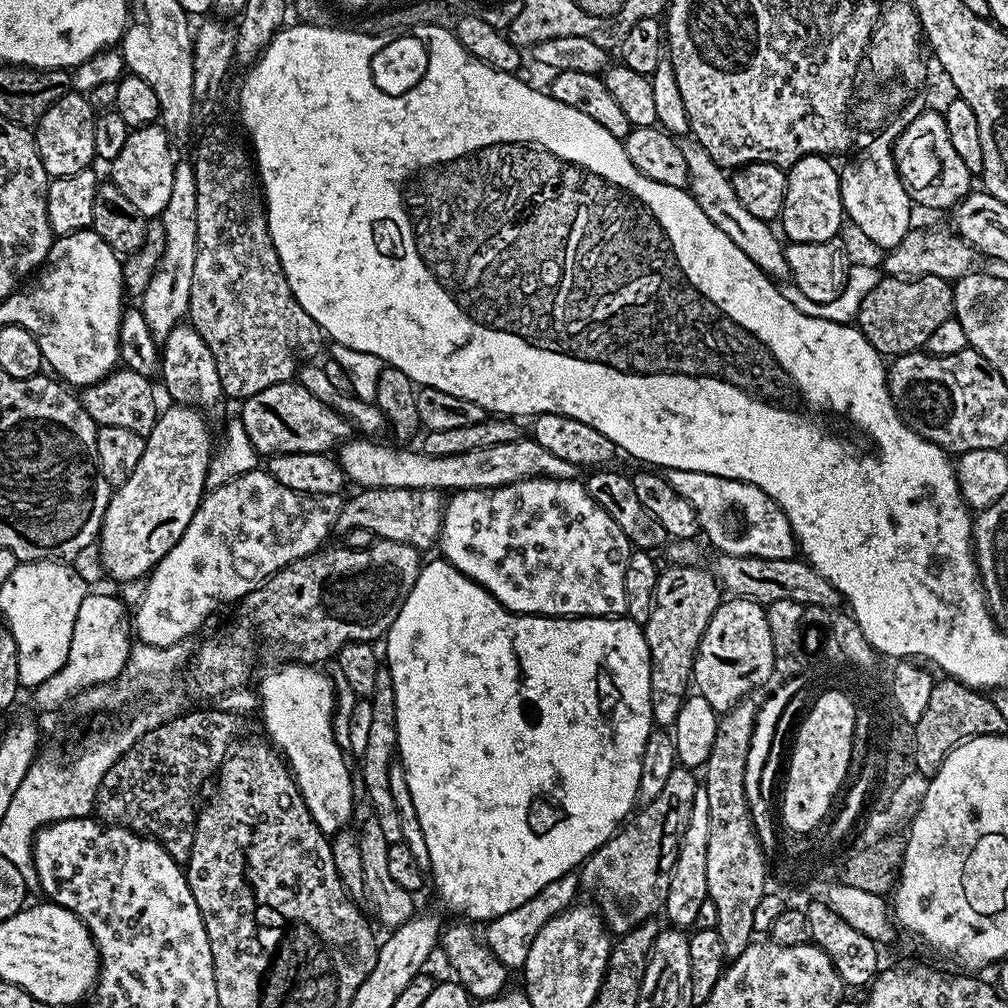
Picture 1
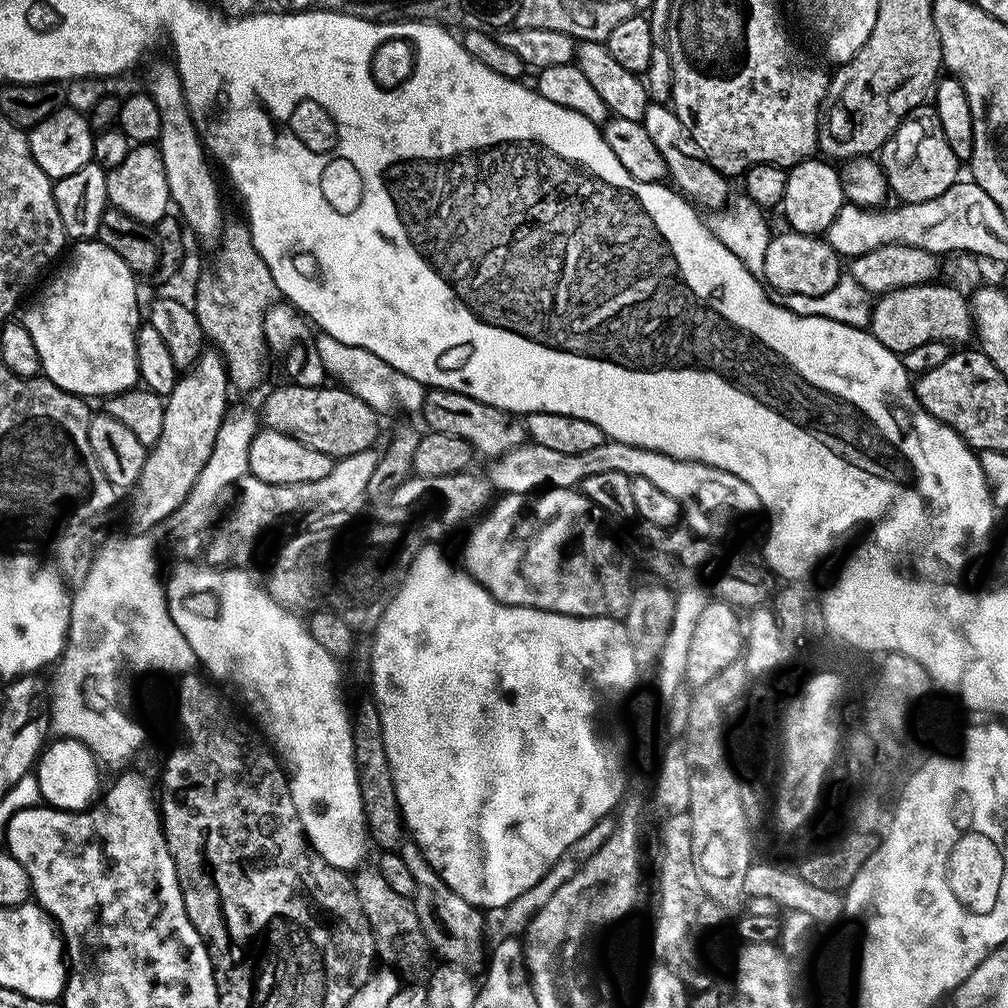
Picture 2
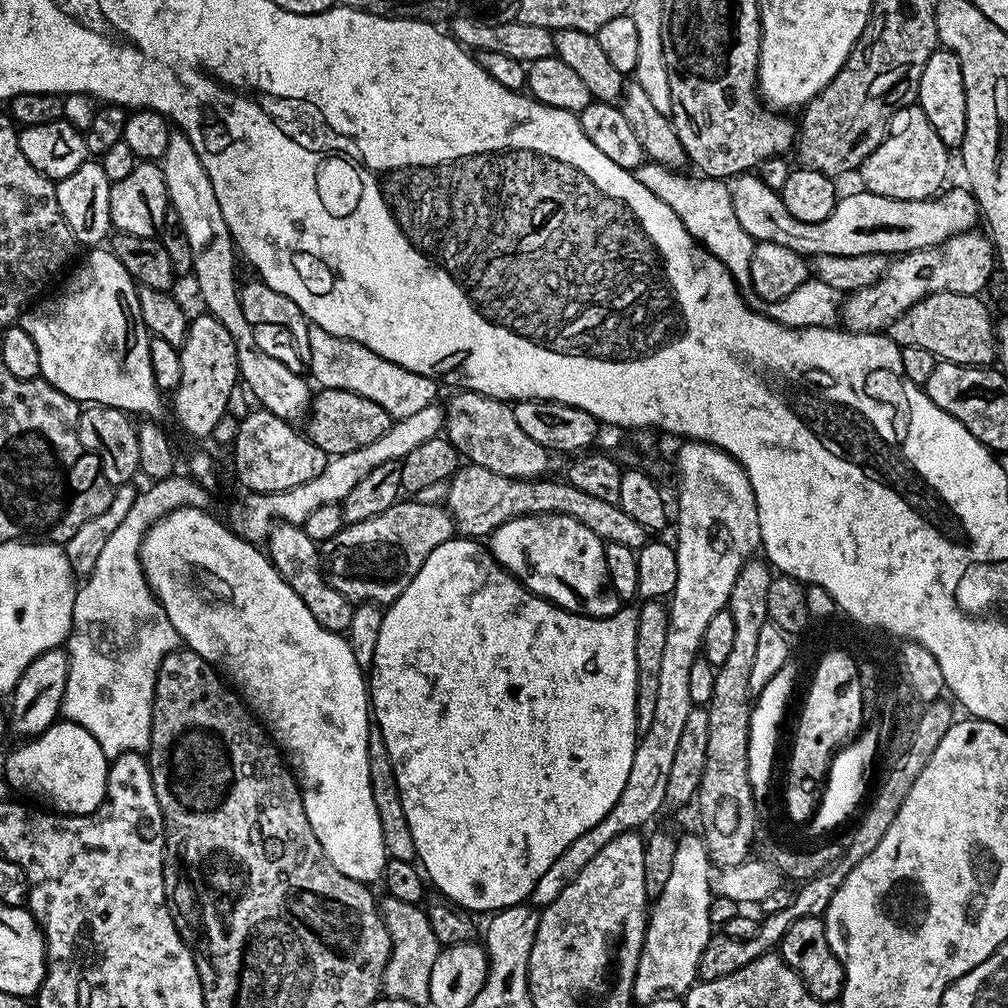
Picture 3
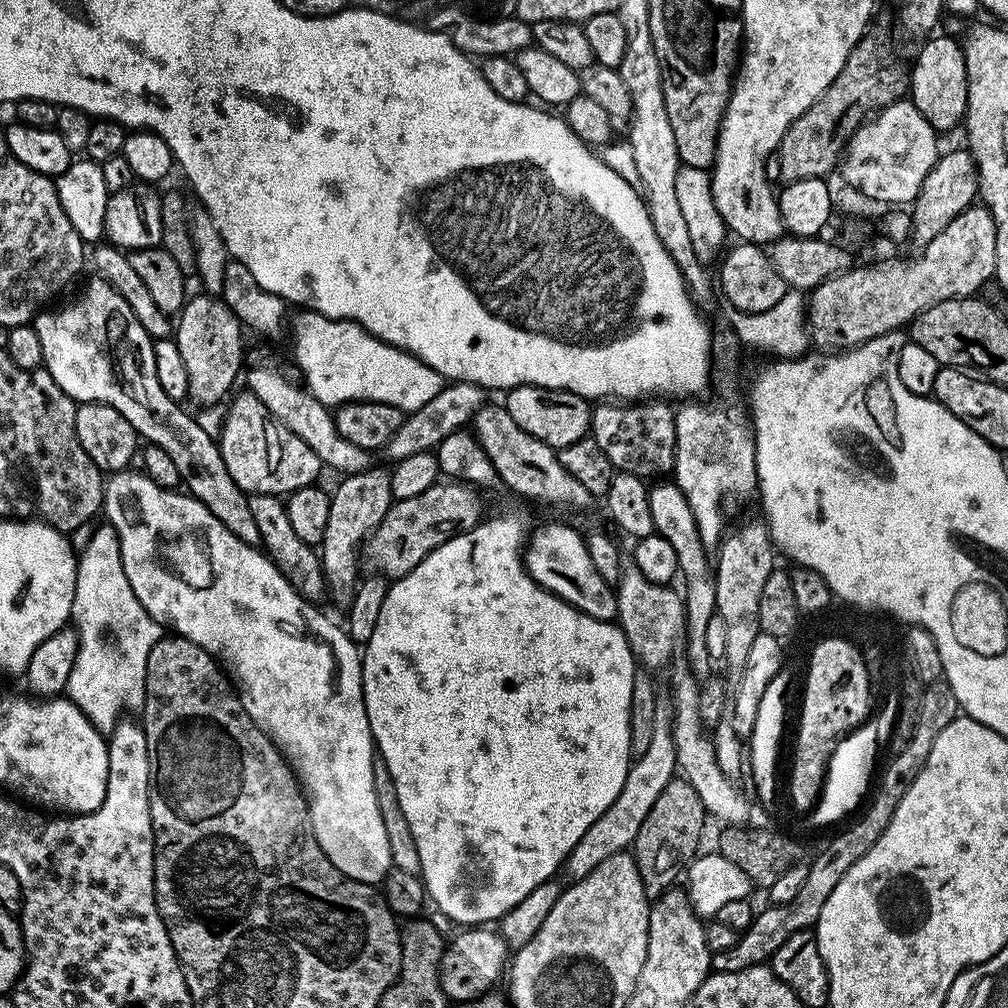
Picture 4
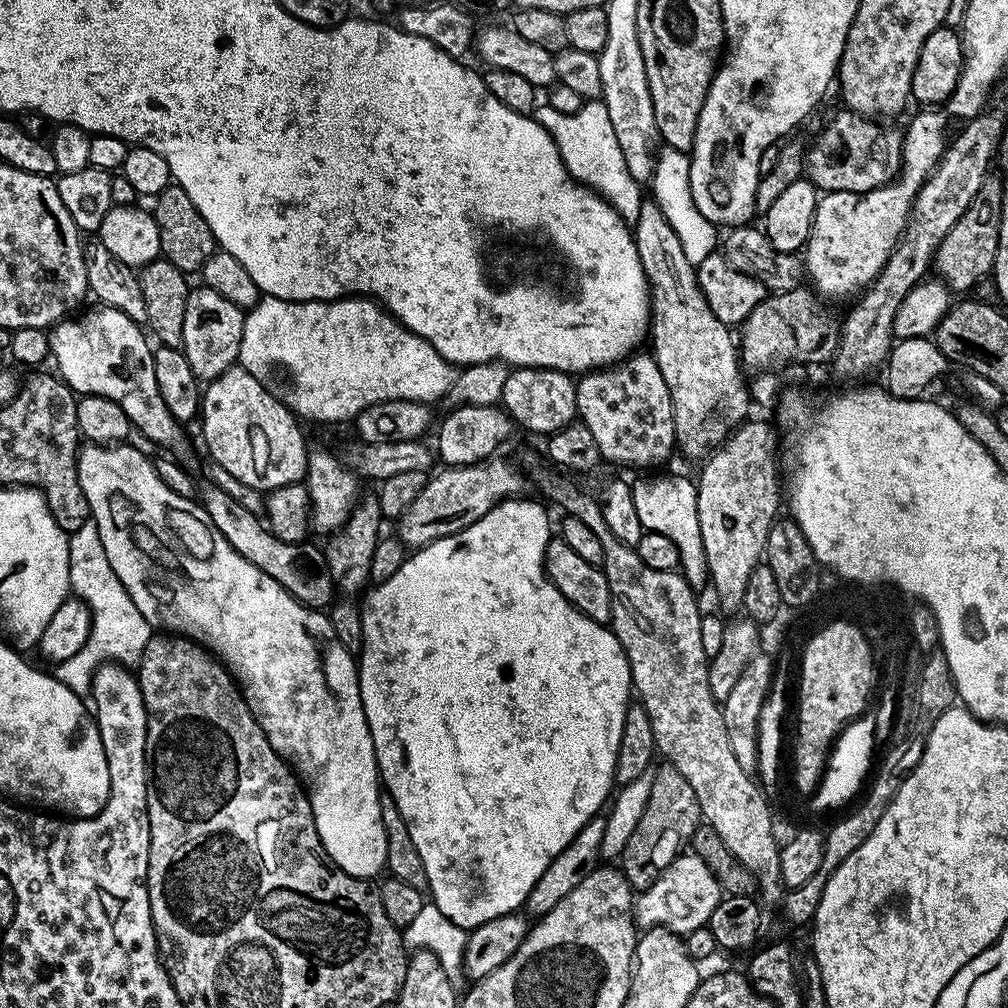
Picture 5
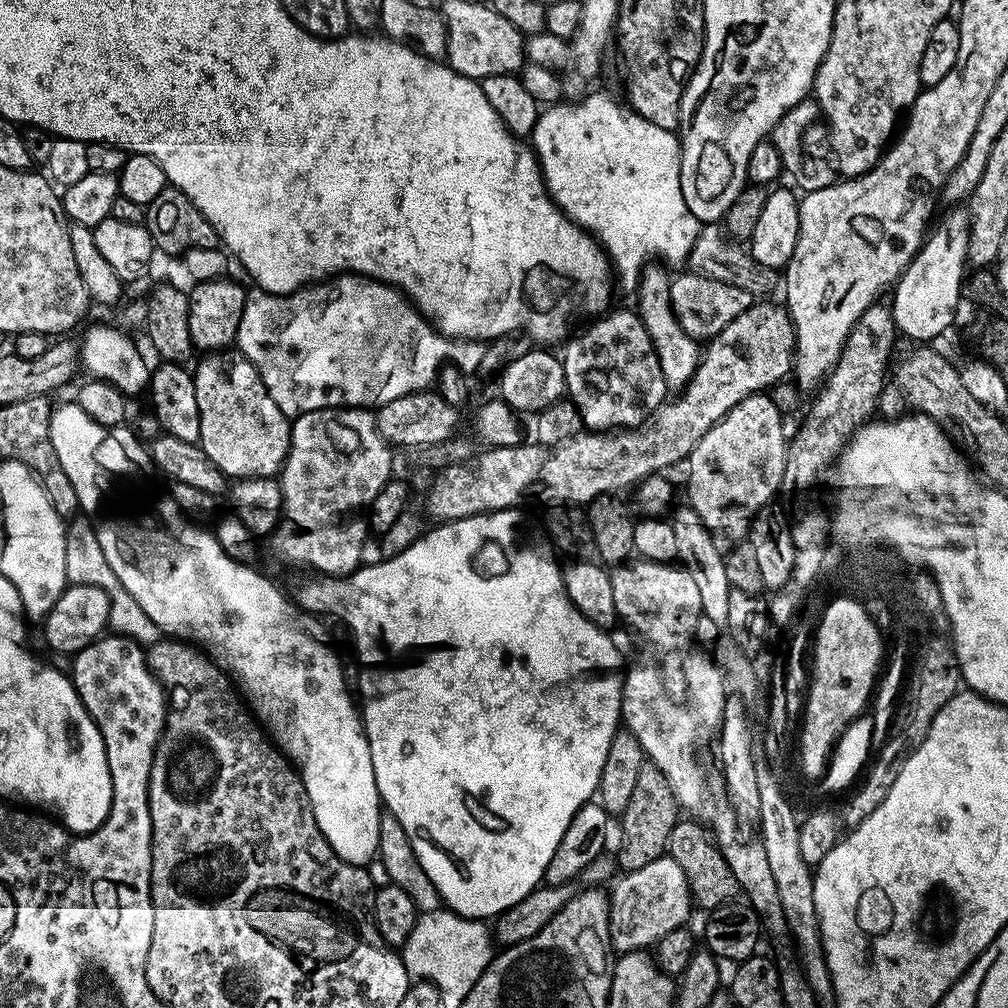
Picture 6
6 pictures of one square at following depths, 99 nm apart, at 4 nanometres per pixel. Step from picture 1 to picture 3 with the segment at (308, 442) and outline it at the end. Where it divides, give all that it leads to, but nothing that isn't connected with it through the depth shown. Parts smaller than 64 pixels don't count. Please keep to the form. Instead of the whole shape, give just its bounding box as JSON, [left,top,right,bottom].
[306,388,392,458]

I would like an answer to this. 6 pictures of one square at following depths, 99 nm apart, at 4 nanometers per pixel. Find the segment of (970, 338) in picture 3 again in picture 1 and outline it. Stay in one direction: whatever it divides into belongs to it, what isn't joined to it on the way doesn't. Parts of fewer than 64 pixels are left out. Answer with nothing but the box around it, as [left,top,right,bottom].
[855,276,954,357]

